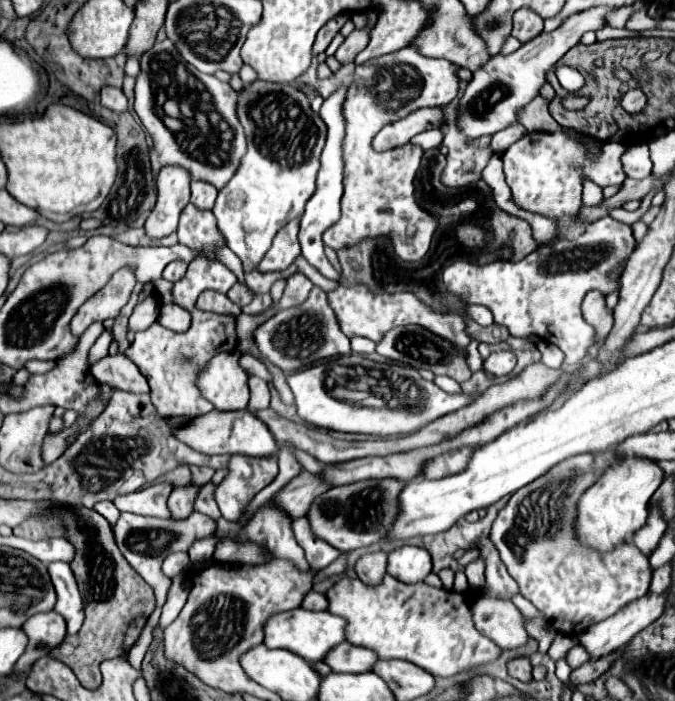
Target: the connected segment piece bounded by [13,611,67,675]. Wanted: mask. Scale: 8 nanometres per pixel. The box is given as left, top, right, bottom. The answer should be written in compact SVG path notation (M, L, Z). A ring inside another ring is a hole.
M55 611L37 613L21 629L27 635L27 649L25 649L23 657L19 657L19 661L15 663L13 675L27 673L39 657L49 655L51 649L59 647L67 635L65 619Z

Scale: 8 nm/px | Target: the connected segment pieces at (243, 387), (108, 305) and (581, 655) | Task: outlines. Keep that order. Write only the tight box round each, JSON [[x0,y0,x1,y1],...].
[[197,351,249,411],[71,267,137,337],[567,645,589,669]]

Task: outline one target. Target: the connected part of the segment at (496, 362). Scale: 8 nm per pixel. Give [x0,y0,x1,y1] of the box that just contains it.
[484,352,517,375]

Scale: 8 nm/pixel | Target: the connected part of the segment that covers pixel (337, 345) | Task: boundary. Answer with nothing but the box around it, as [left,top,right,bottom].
[255,287,351,371]

